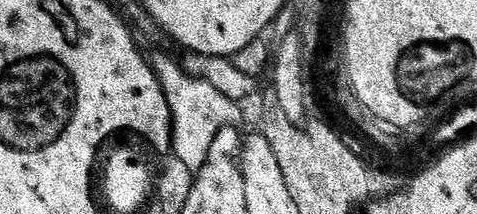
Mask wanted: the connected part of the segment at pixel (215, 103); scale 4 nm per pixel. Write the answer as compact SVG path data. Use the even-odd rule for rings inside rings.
M159 50L149 54L147 61L152 68L160 86L167 98L168 107L172 114L173 144L171 147L173 156L186 164L194 174L201 170L210 154L211 144L215 136L223 127L236 127L241 120L242 107L235 101L231 101L218 92L207 81L201 81L185 73L180 63L165 52Z

